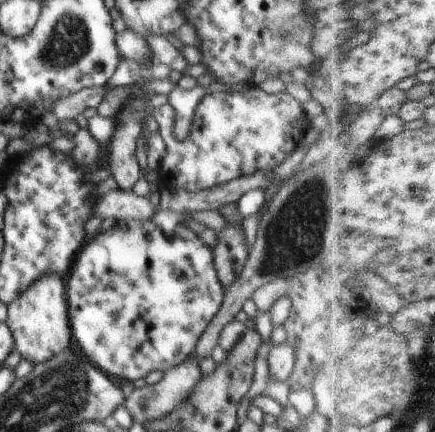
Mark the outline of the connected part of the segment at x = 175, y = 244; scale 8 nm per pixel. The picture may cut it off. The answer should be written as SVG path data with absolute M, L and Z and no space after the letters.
M152 219L117 221L117 224L108 231L99 231L93 239L88 240L78 251L76 260L72 263L71 270L65 277L65 294L68 304L68 316L72 335L78 340L82 352L86 359L91 361L96 367L107 372L110 377L134 381L137 378L146 378L150 372L166 372L170 368L181 365L192 353L198 339L208 328L216 313L225 305L226 290L220 284L214 264L212 248L204 245L198 234L187 226L177 225L170 238L162 231Z

